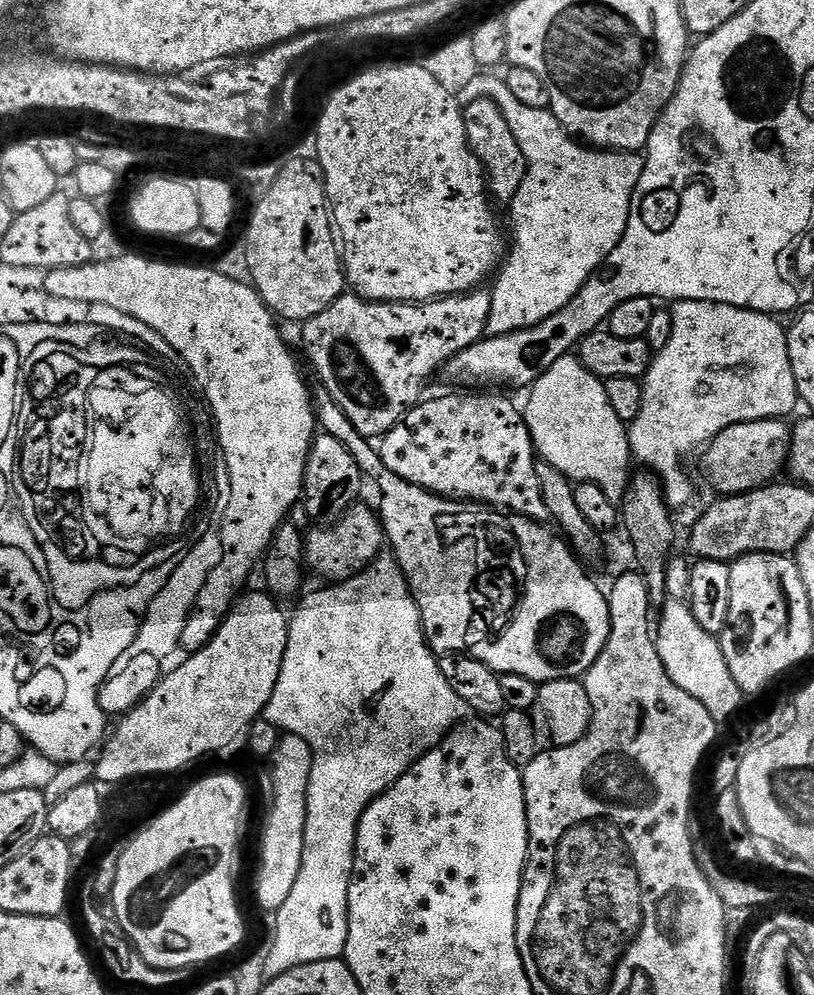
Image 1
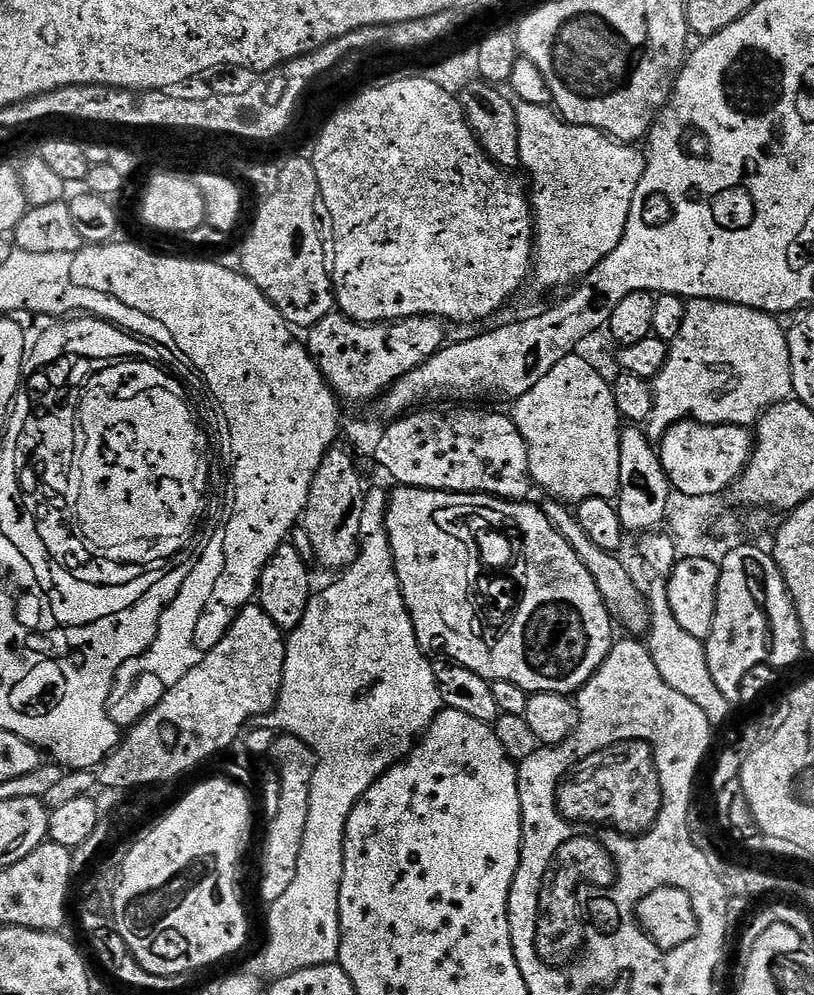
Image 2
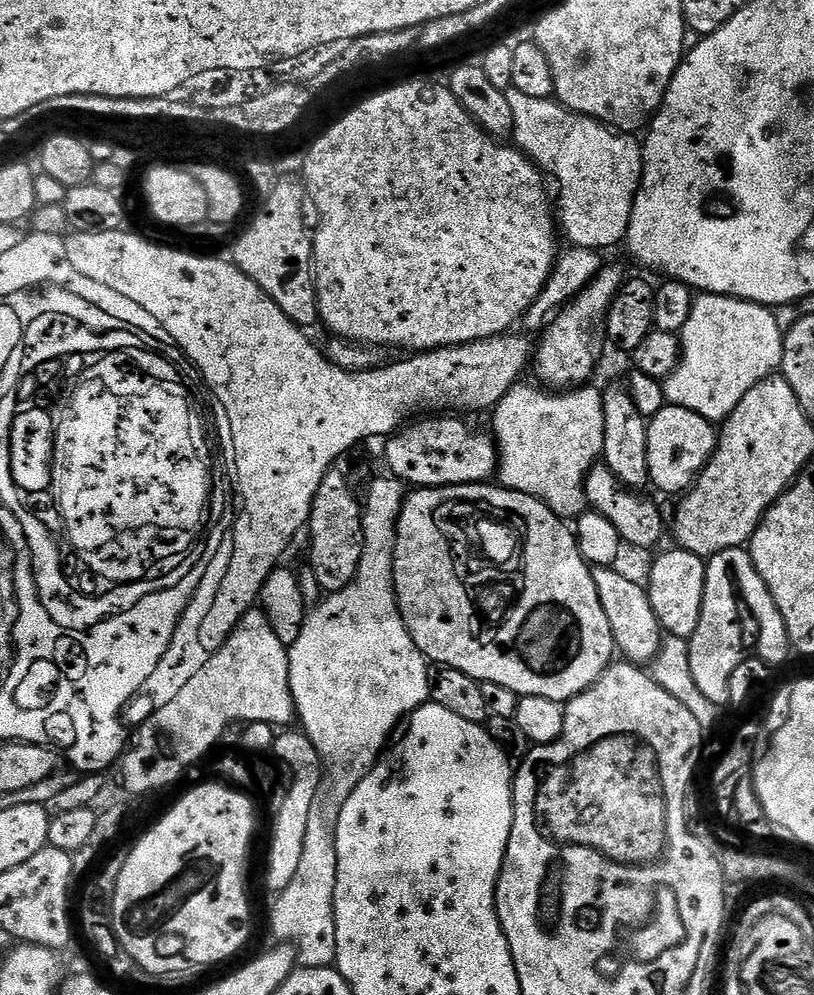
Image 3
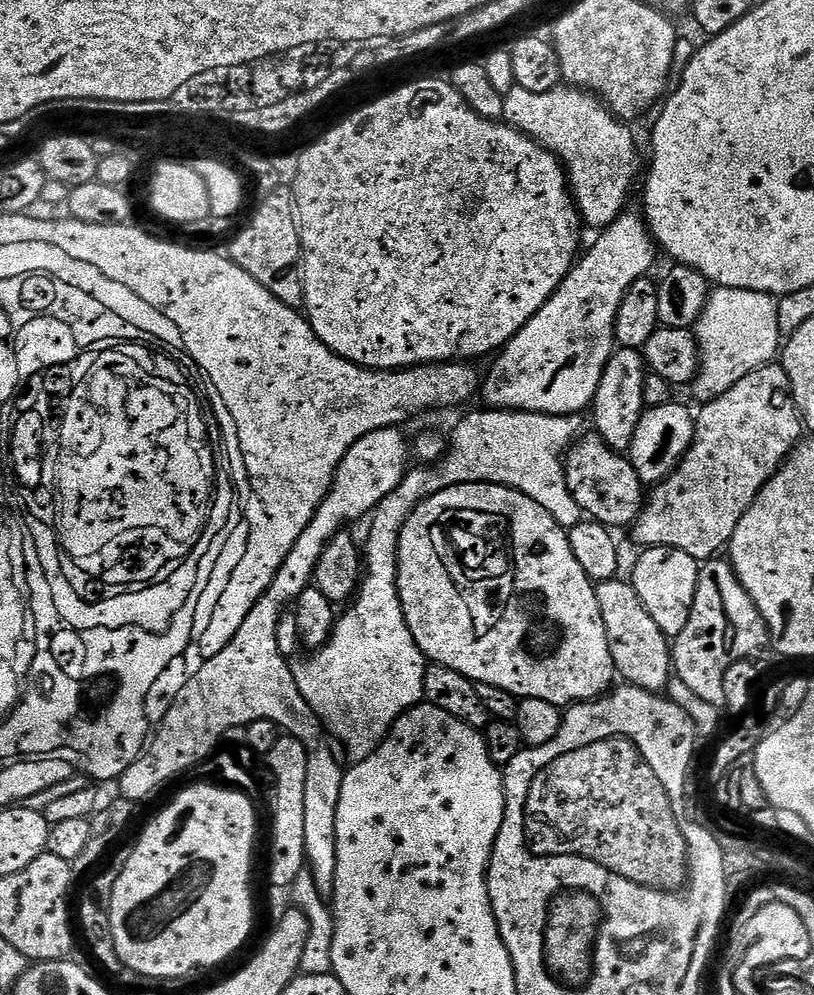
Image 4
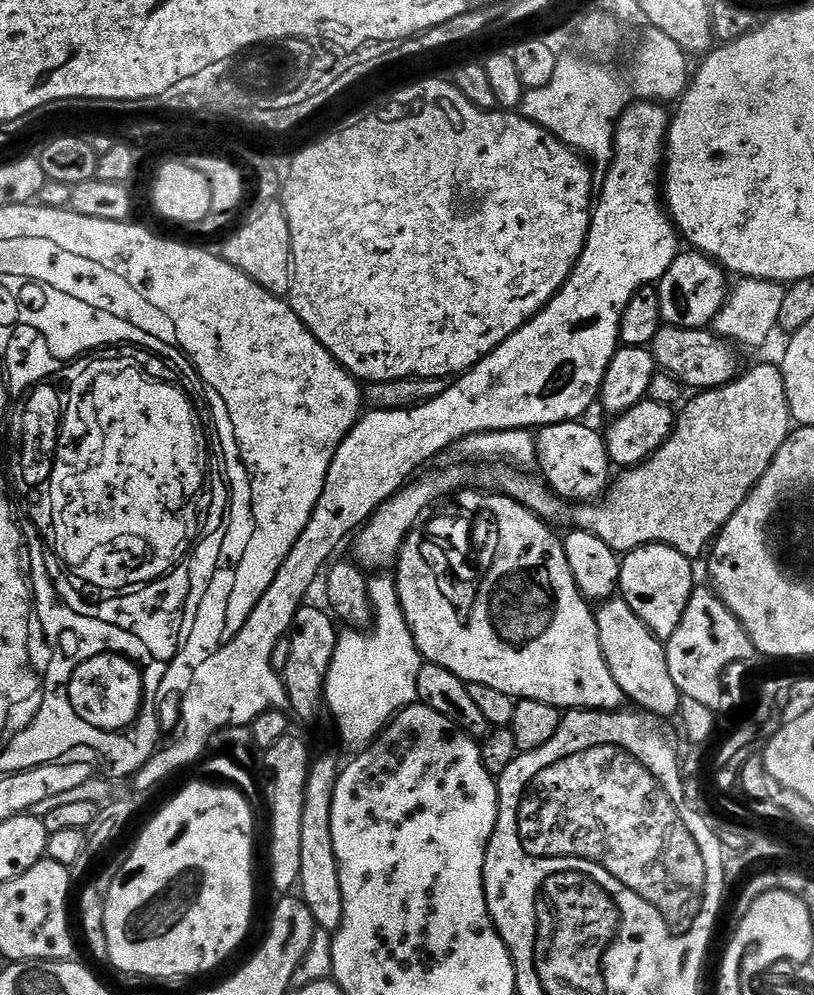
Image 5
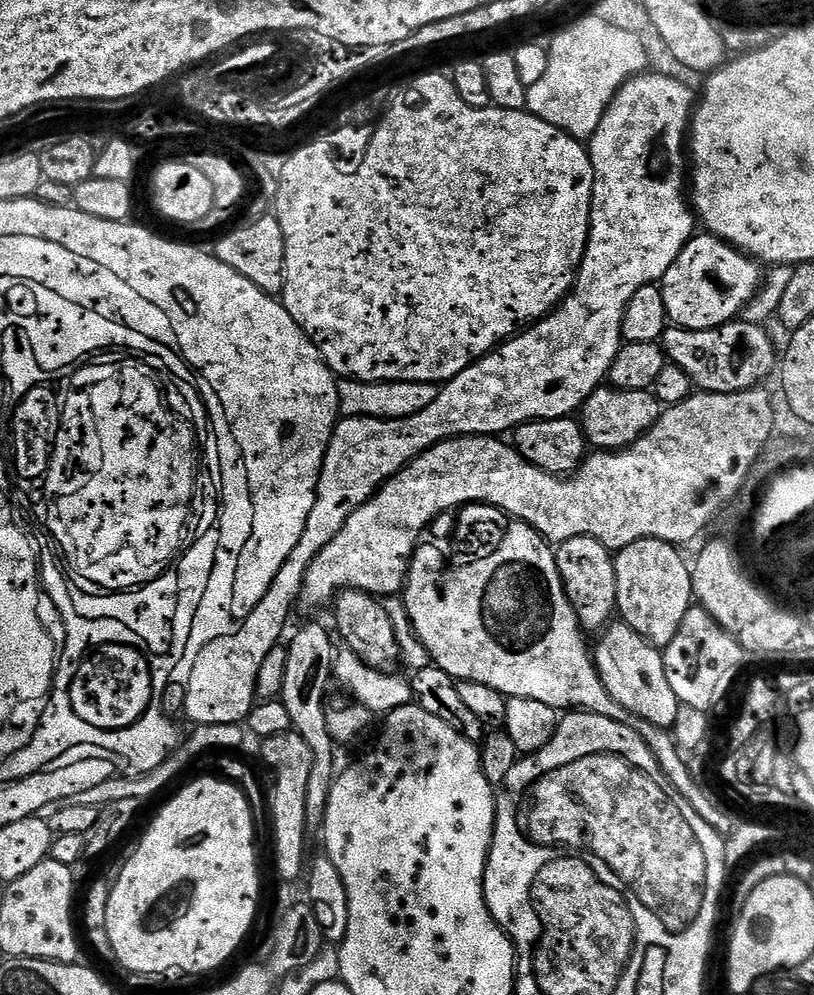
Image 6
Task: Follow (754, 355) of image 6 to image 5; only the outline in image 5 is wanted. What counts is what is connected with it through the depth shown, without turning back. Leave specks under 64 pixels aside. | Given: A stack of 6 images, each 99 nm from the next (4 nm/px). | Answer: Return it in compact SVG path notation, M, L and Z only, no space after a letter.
M662 326L652 339L650 351L656 359L657 369L669 372L673 378L683 382L687 387L689 384L692 390L721 388L742 372L739 356L741 353L723 336L717 336L712 330Z

